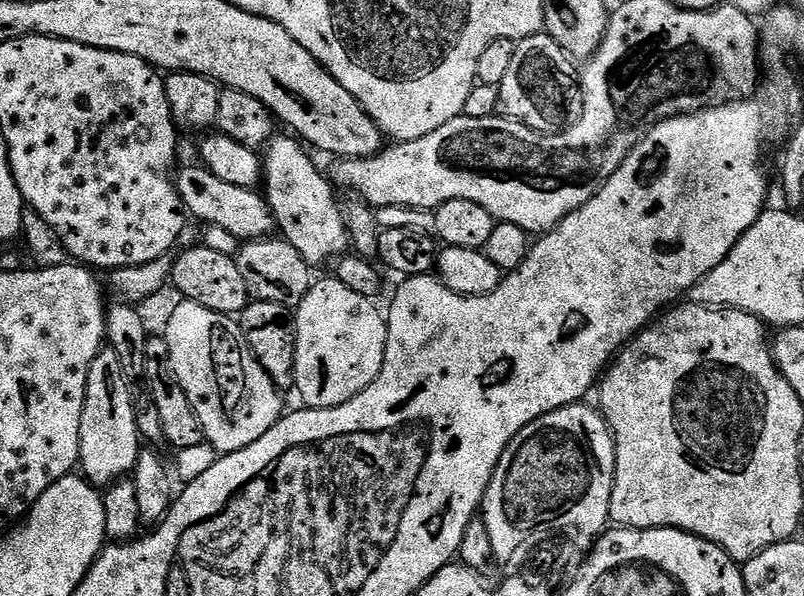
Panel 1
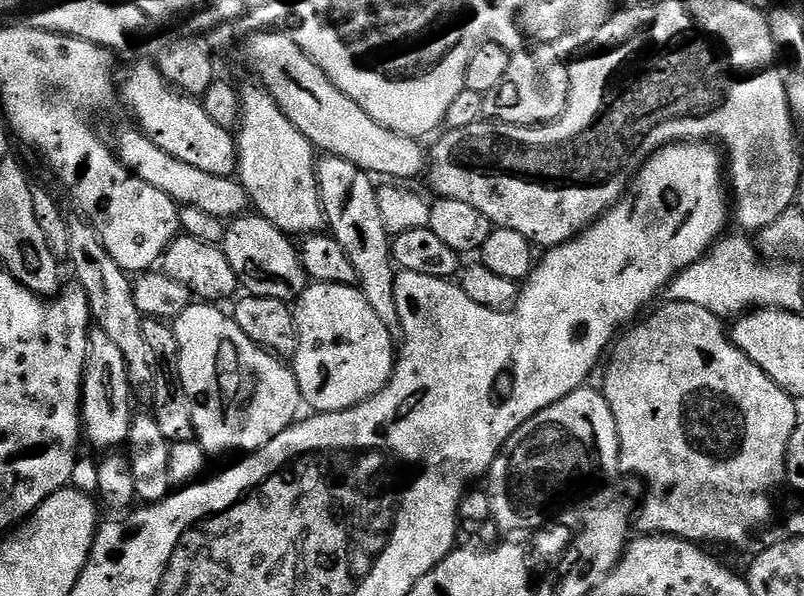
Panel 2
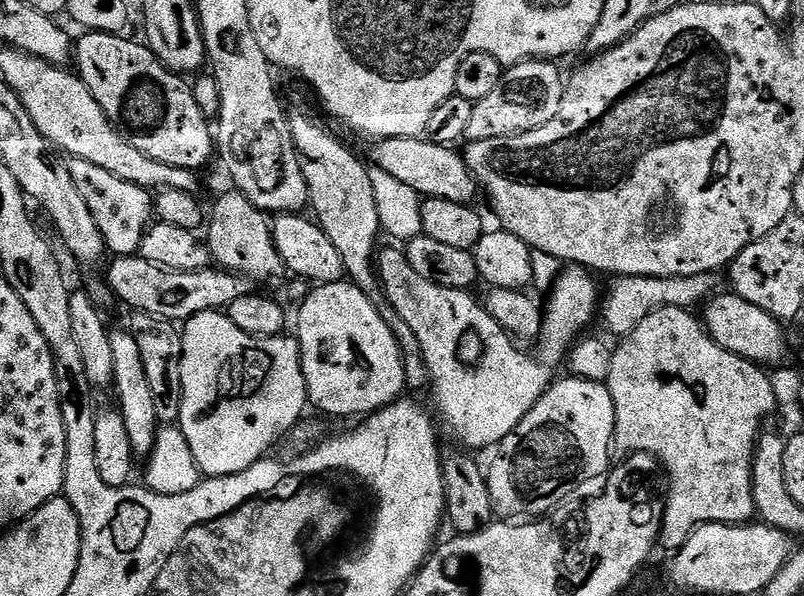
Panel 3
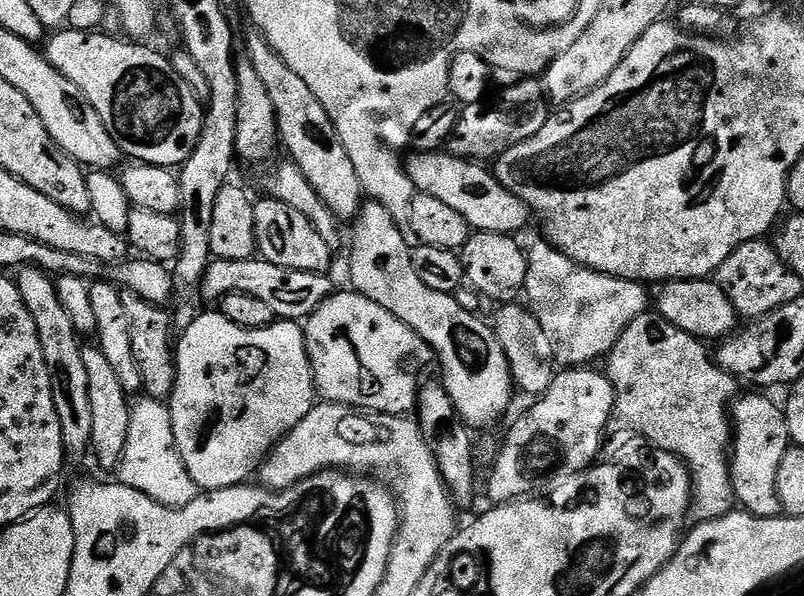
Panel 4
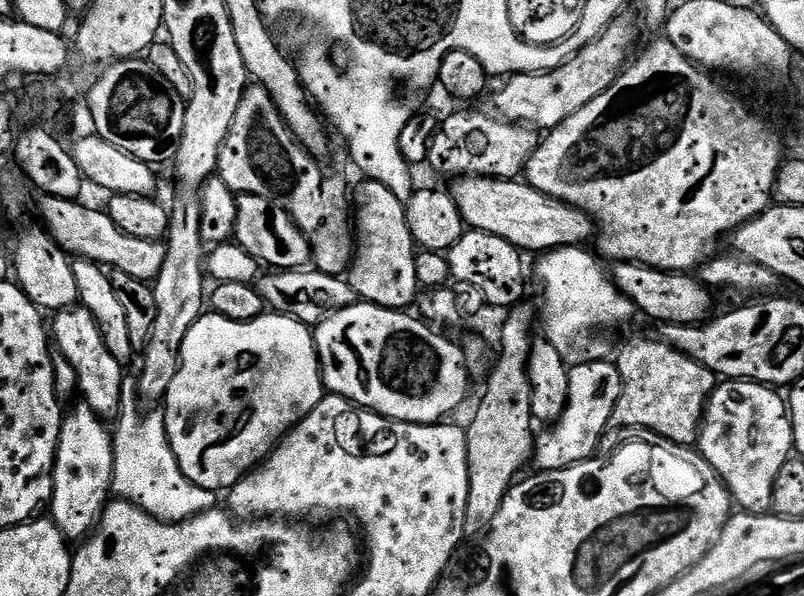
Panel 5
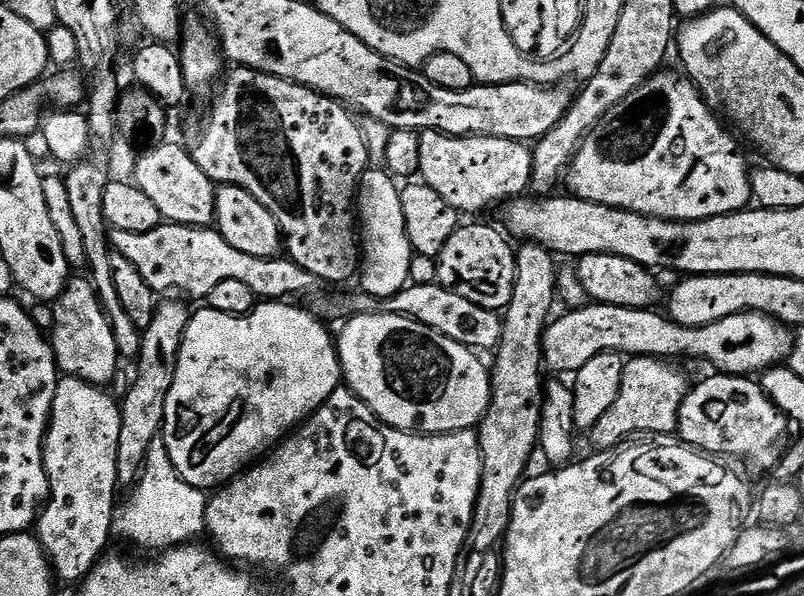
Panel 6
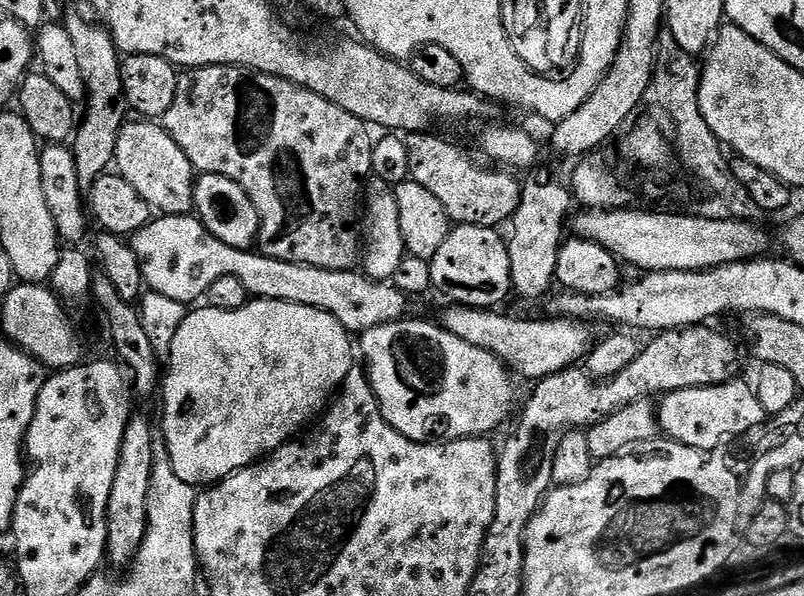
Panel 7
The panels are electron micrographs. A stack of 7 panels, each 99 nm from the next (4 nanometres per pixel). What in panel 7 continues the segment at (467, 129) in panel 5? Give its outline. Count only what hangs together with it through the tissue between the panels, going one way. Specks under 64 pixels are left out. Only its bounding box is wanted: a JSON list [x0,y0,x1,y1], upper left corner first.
[407,130,521,229]

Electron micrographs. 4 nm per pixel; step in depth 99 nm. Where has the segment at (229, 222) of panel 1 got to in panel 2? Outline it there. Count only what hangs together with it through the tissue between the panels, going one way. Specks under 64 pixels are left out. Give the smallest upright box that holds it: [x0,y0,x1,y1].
[114,126,250,222]

